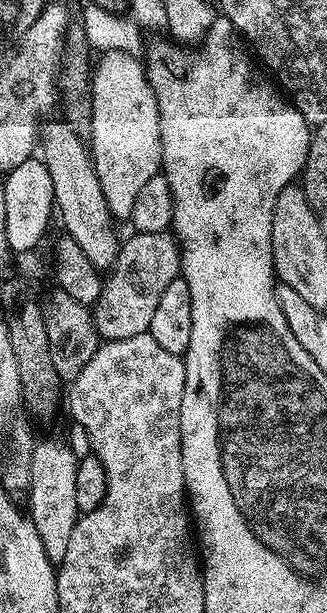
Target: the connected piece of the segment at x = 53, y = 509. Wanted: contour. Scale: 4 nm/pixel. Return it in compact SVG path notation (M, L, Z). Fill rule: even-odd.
M40 437L31 453L31 488L25 495L26 513L33 528L37 528L37 536L41 536L41 544L45 547L45 556L56 564L65 560L65 551L69 549L69 539L73 536L73 528L77 524L80 512L77 508L77 464L80 458L71 451L70 445L59 438Z

